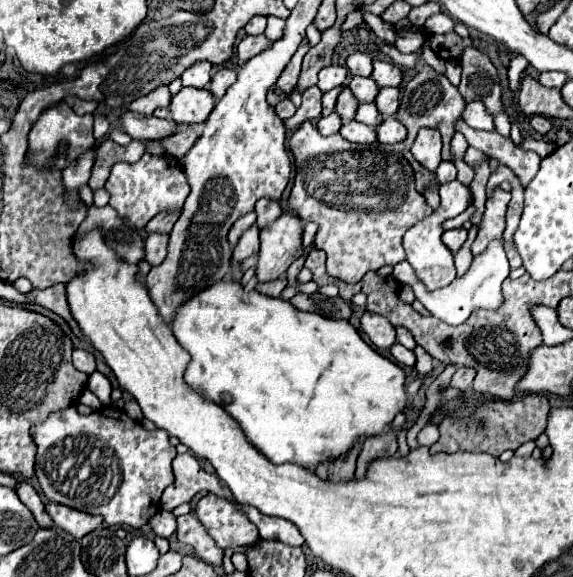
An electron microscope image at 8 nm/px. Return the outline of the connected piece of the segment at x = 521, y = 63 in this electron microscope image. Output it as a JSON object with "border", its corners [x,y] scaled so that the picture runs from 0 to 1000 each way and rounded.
{"border":[[[897,97],[890,107],[890,121],[887,121],[887,135],[890,135],[890,149],[894,156],[901,156],[908,149],[908,135],[911,125],[921,118],[921,104],[914,97]]]}

